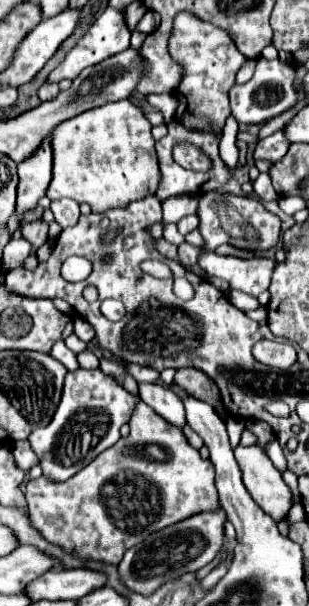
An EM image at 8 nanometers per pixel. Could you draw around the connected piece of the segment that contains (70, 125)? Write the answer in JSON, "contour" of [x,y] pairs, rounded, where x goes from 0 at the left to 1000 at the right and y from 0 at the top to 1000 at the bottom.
{"contour":[[[421,165],[350,168],[311,182],[285,182],[201,201],[162,224],[168,254],[175,254],[175,277],[168,277],[168,300],[155,307],[155,327],[233,327],[252,337],[285,337],[298,350],[337,350],[356,343],[401,343],[414,333],[492,323],[518,300],[511,261],[498,248],[492,228],[492,205],[472,198],[460,182],[434,175]]]}

